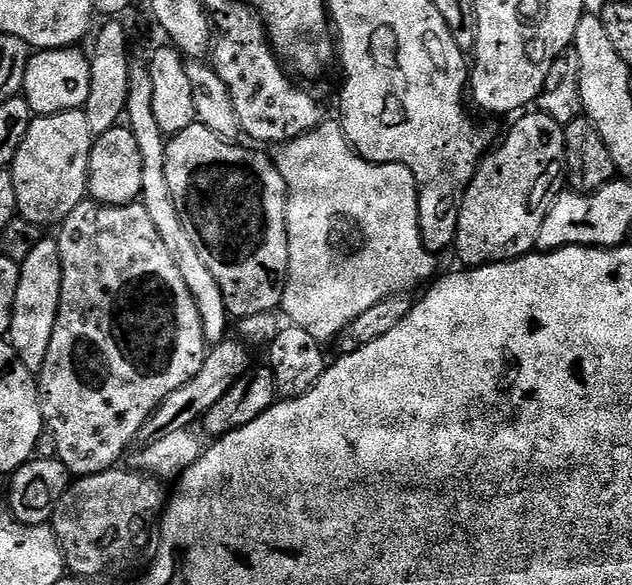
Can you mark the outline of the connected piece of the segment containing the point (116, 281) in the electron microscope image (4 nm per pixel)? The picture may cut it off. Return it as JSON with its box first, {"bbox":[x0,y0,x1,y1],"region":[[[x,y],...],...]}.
{"bbox":[36,199,208,478],"region":[[[85,199],[57,225],[56,239],[60,250],[60,270],[62,271],[62,285],[60,286],[60,306],[56,314],[56,326],[52,330],[52,342],[48,342],[48,358],[44,358],[44,366],[36,374],[38,381],[38,401],[42,411],[42,422],[48,436],[54,439],[56,458],[66,467],[71,477],[81,478],[95,476],[101,472],[108,472],[119,463],[118,459],[126,452],[126,447],[137,441],[140,426],[148,422],[150,415],[172,394],[172,390],[180,390],[184,382],[188,382],[204,366],[204,358],[208,345],[204,338],[204,326],[200,326],[200,314],[196,310],[196,302],[184,286],[184,278],[180,278],[180,270],[176,270],[176,262],[172,262],[172,254],[164,246],[156,225],[148,210],[140,202],[125,204],[124,206],[108,206],[97,204],[92,199]]]}

